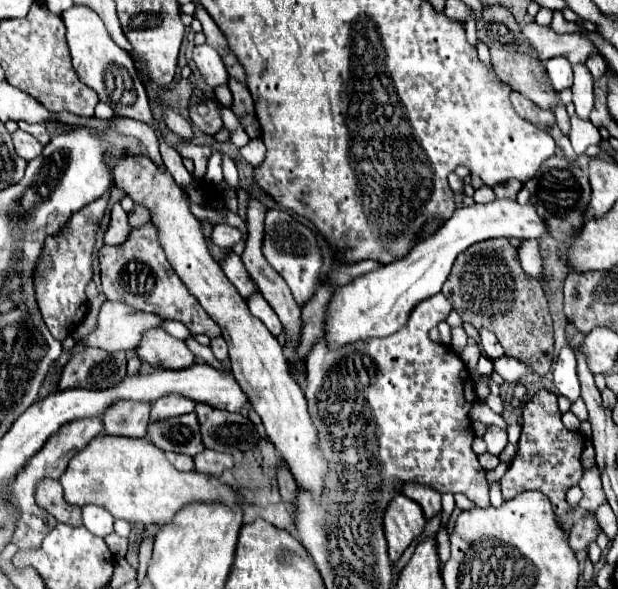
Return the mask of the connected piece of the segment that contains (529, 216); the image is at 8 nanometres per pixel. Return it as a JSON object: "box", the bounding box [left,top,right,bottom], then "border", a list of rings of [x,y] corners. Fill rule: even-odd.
{"box":[326,199,544,347],"border":[[[496,199],[488,205],[456,209],[438,233],[420,241],[418,247],[414,247],[400,261],[382,265],[380,269],[366,273],[344,287],[338,287],[338,291],[334,293],[334,303],[330,303],[328,307],[326,339],[330,339],[332,347],[338,347],[344,343],[364,341],[370,337],[388,337],[406,323],[416,303],[436,295],[442,289],[446,277],[450,275],[454,259],[470,245],[494,237],[538,239],[544,235],[544,221],[536,215],[534,207],[530,205],[518,205],[516,201]]]}

